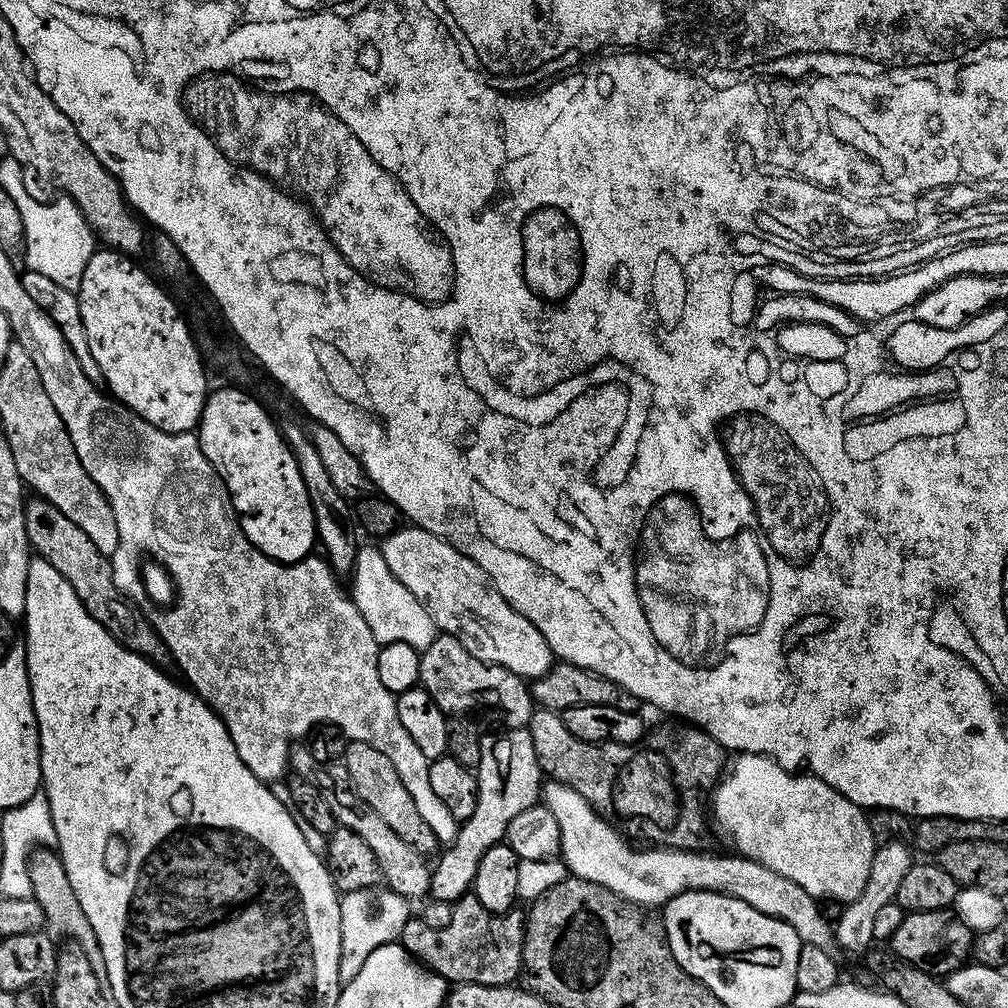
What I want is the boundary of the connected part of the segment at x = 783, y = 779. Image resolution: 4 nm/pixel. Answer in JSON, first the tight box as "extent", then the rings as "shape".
{"extent":[710,754,878,902],"shape":[[[740,754],[735,759],[732,769],[723,773],[710,796],[711,823],[713,820],[717,830],[732,840],[736,847],[733,849],[782,874],[782,878],[798,882],[798,886],[811,896],[838,898],[845,902],[858,898],[870,877],[871,862],[878,847],[878,840],[872,837],[872,828],[864,817],[867,816],[865,809],[838,794],[838,790],[826,786],[826,782],[817,776],[793,774],[771,756]]]}

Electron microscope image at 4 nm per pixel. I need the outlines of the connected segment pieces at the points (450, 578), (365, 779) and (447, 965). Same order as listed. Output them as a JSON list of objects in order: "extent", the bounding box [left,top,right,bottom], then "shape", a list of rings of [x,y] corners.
[{"extent":[379,524,555,680],"shape":[[[408,524],[383,537],[379,549],[390,572],[422,602],[437,629],[459,638],[474,658],[502,665],[527,680],[542,677],[555,665],[555,656],[542,632],[512,609],[486,572],[445,538]]]},{"extent":[342,740,438,857],"shape":[[[349,740],[342,762],[350,774],[354,790],[388,823],[390,830],[394,830],[394,834],[398,834],[402,842],[412,844],[414,850],[418,850],[424,857],[435,857],[438,842],[434,838],[434,830],[430,830],[430,825],[423,820],[422,813],[414,807],[414,798],[410,798],[406,786],[402,786],[402,778],[398,778],[394,762],[390,762],[390,758],[382,754],[382,750],[374,750],[374,746],[357,740]]]},{"extent":[398,894,525,985],"shape":[[[474,894],[460,897],[451,908],[452,913],[441,928],[417,918],[409,919],[402,928],[398,943],[425,968],[437,972],[453,985],[515,985],[522,966],[525,913],[520,910],[491,912]]]}]

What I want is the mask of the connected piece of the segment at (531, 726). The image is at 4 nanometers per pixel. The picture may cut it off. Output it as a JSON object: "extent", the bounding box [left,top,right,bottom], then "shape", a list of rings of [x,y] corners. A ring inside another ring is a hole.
{"extent":[527,711,628,821],"shape":[[[533,711],[527,729],[534,742],[534,754],[540,763],[541,773],[555,783],[565,784],[570,790],[582,794],[593,810],[608,821],[610,782],[616,774],[616,768],[622,764],[622,760],[628,758],[628,744],[582,742],[582,738],[574,738],[574,734],[562,726],[559,711]]]}

